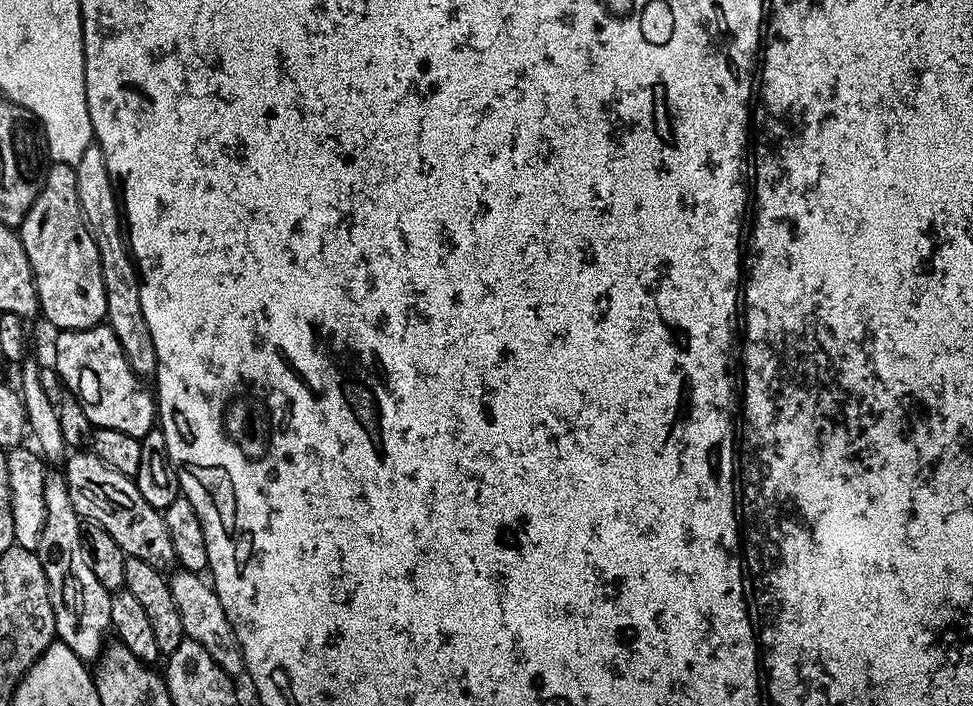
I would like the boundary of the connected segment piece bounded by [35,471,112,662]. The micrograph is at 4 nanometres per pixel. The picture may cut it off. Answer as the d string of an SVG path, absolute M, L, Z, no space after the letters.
M49 471L45 475L44 493L46 522L42 526L35 553L46 574L48 593L54 606L56 635L59 643L70 646L70 650L74 650L74 654L78 654L80 660L95 662L99 660L100 653L106 647L106 641L109 639L107 636L110 636L112 627L110 592L98 582L94 570L90 570L90 562L82 550L82 518L74 510L74 502L70 502L68 484L59 471Z

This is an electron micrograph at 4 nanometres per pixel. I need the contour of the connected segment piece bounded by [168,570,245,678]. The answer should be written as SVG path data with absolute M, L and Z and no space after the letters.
M183 570L173 571L168 585L170 594L174 594L174 606L178 606L178 615L182 617L185 637L198 642L198 646L202 646L202 650L206 650L206 654L210 654L210 658L218 662L225 674L233 678L239 677L239 672L245 671L244 655L238 638L226 618L226 610L222 610L222 602L216 589L203 575Z

